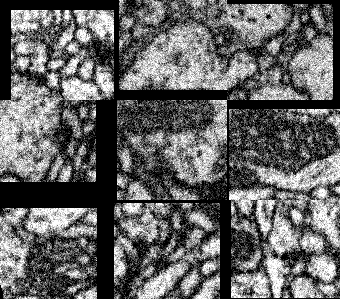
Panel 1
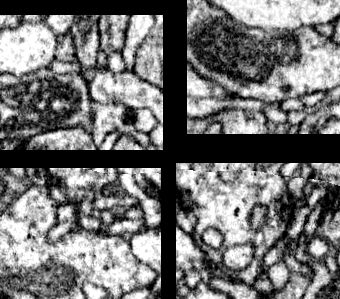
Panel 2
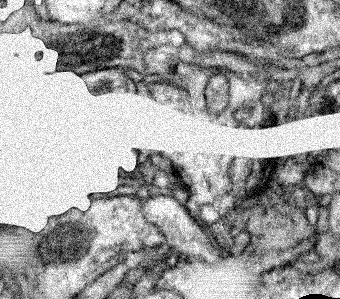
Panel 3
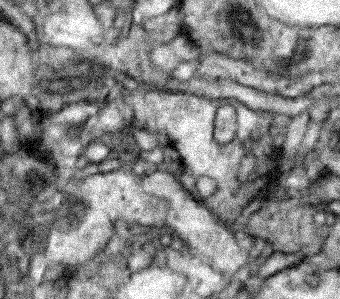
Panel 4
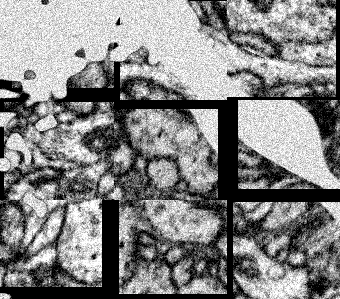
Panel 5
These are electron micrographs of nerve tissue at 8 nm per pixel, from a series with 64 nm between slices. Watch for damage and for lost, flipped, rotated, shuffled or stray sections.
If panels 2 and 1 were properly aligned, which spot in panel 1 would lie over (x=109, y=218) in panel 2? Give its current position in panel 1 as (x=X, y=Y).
(x=41, y=65)

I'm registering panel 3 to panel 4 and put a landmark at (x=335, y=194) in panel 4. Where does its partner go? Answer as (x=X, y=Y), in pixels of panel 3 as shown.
(x=329, y=186)

